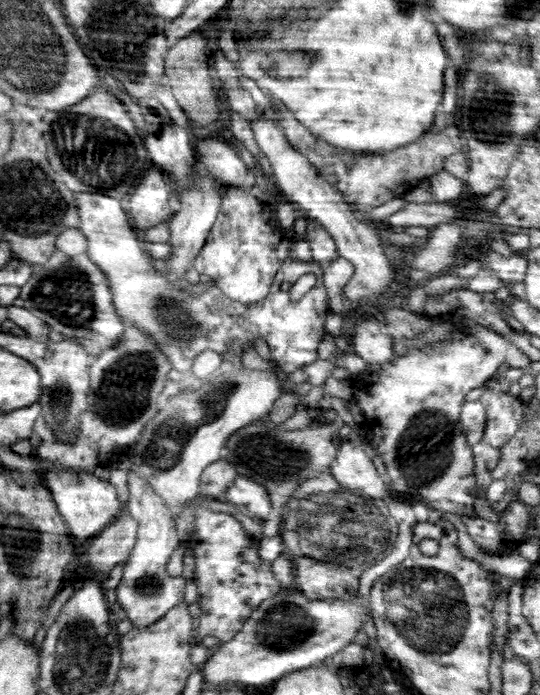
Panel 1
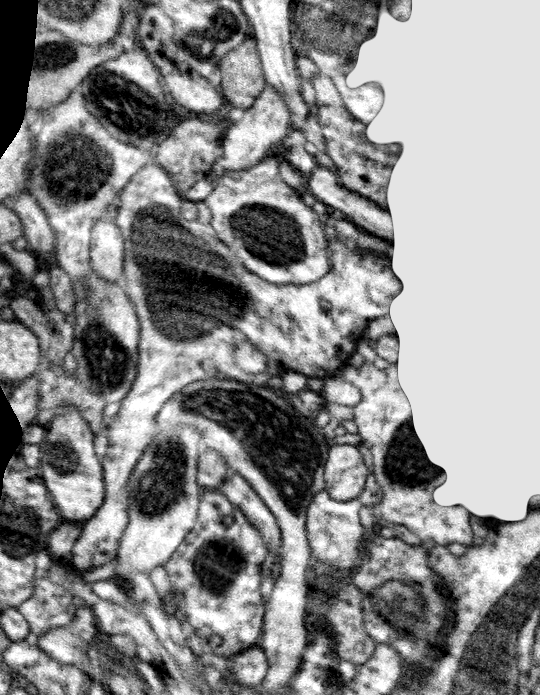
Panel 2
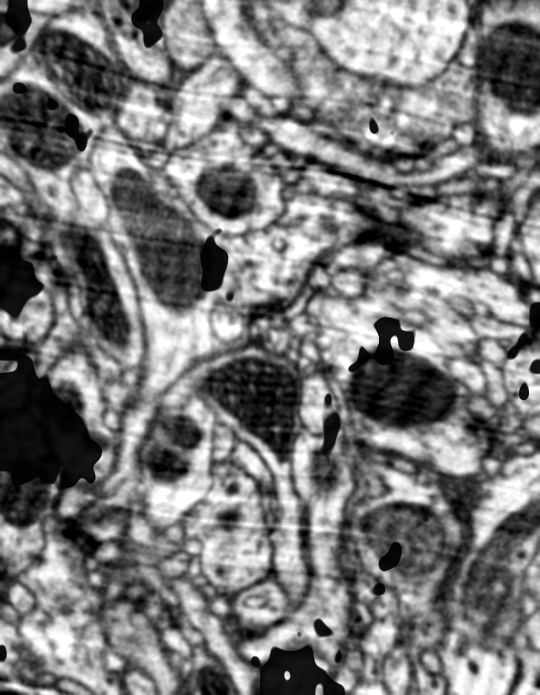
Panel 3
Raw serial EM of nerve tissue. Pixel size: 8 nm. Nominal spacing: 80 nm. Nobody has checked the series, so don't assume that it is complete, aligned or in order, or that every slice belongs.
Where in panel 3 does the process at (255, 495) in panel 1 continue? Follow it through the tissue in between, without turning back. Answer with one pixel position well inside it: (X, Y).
(242, 455)

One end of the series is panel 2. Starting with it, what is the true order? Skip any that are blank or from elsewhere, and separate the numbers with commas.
2, 3, 1

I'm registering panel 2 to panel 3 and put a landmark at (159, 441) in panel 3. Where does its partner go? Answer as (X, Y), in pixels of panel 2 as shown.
(145, 462)

